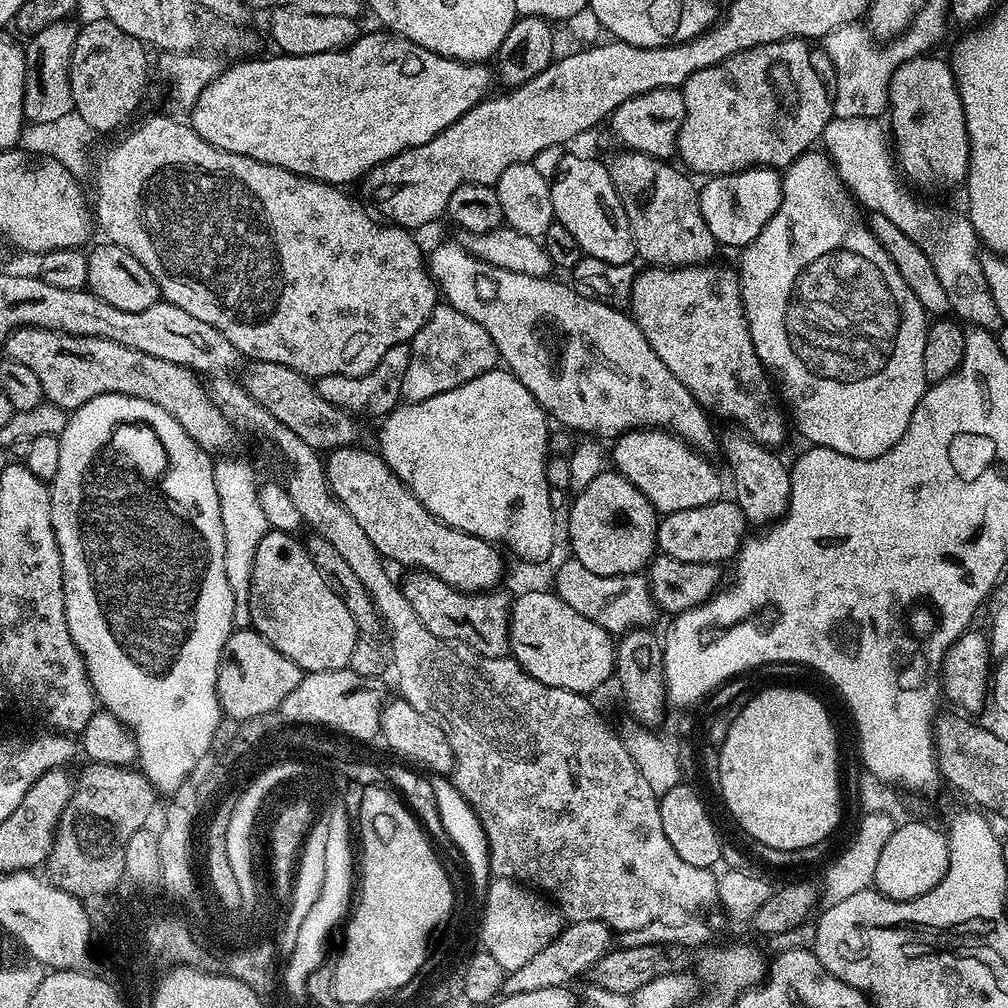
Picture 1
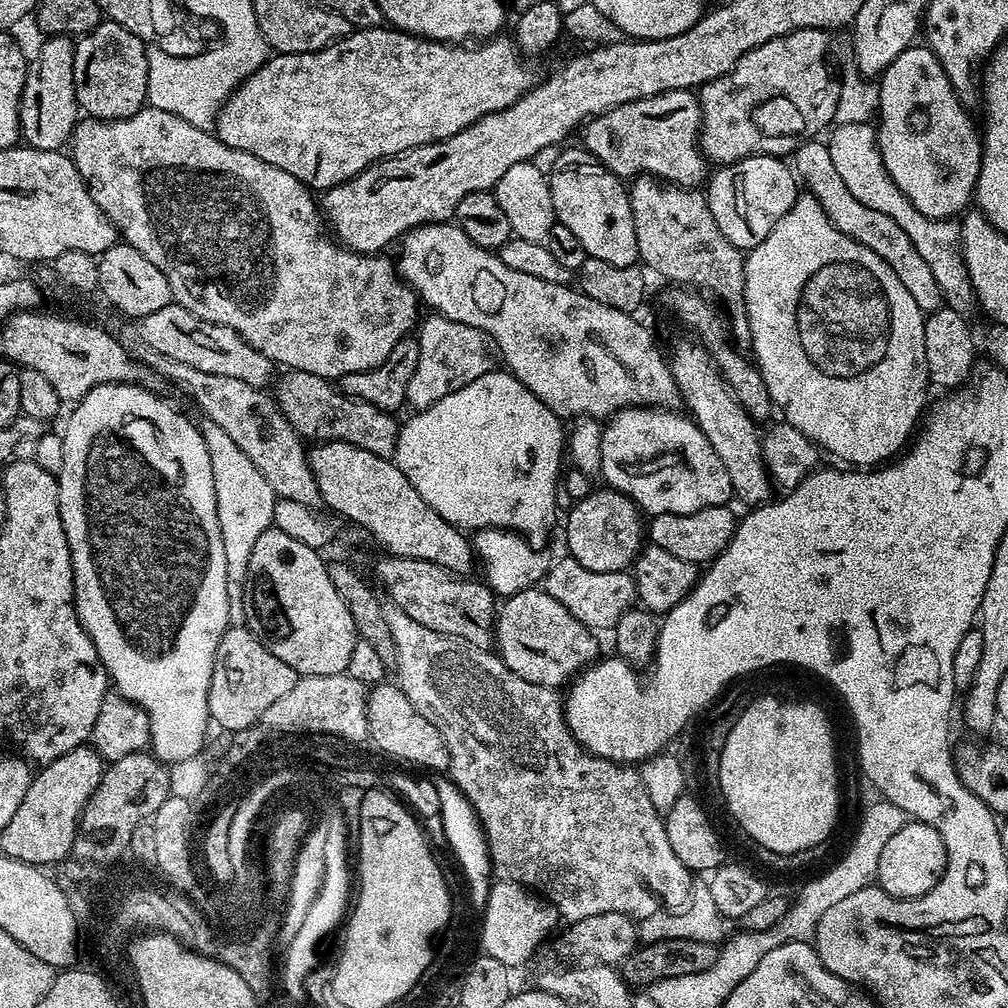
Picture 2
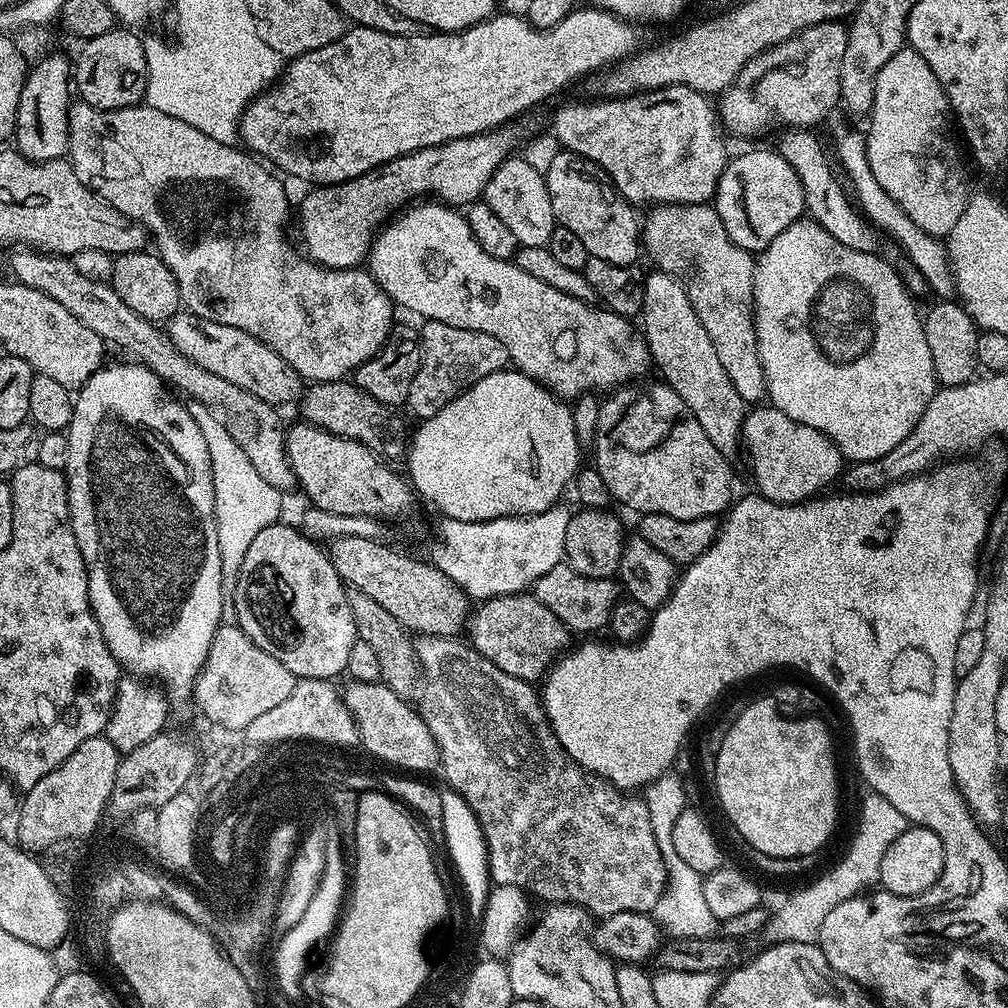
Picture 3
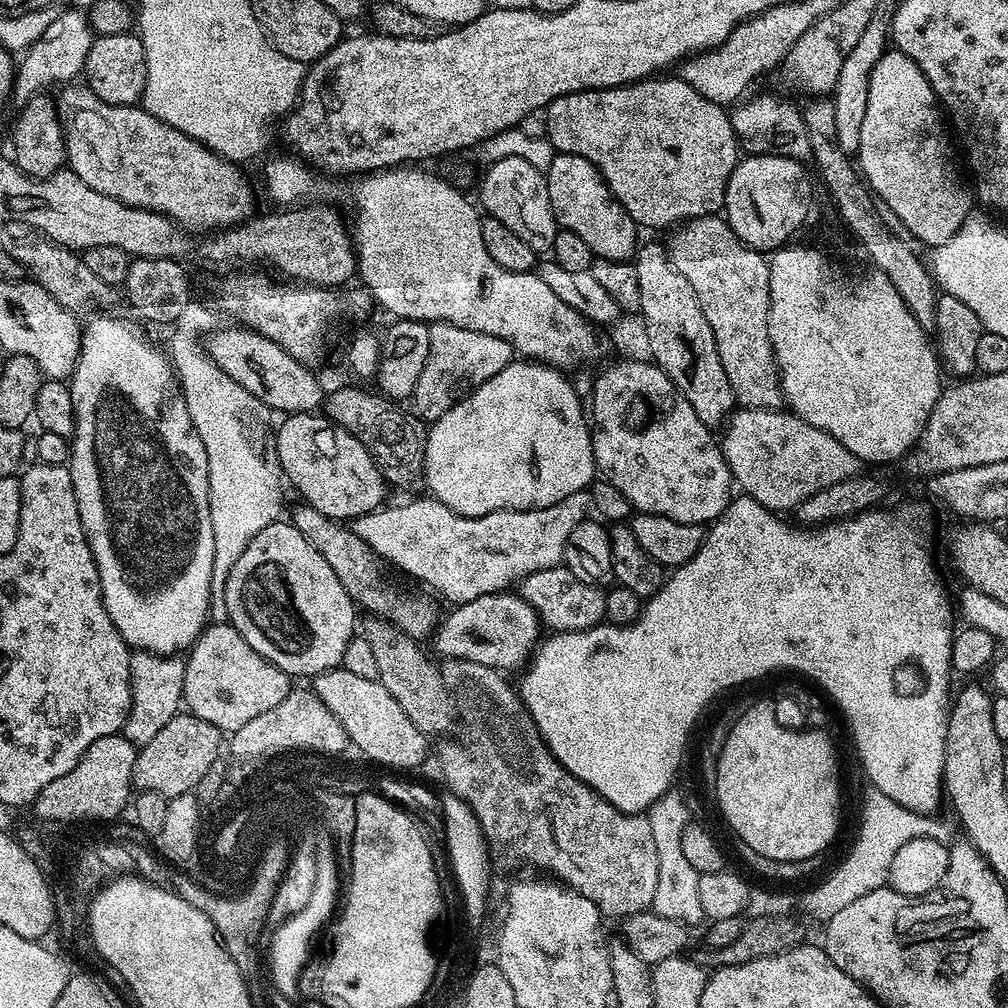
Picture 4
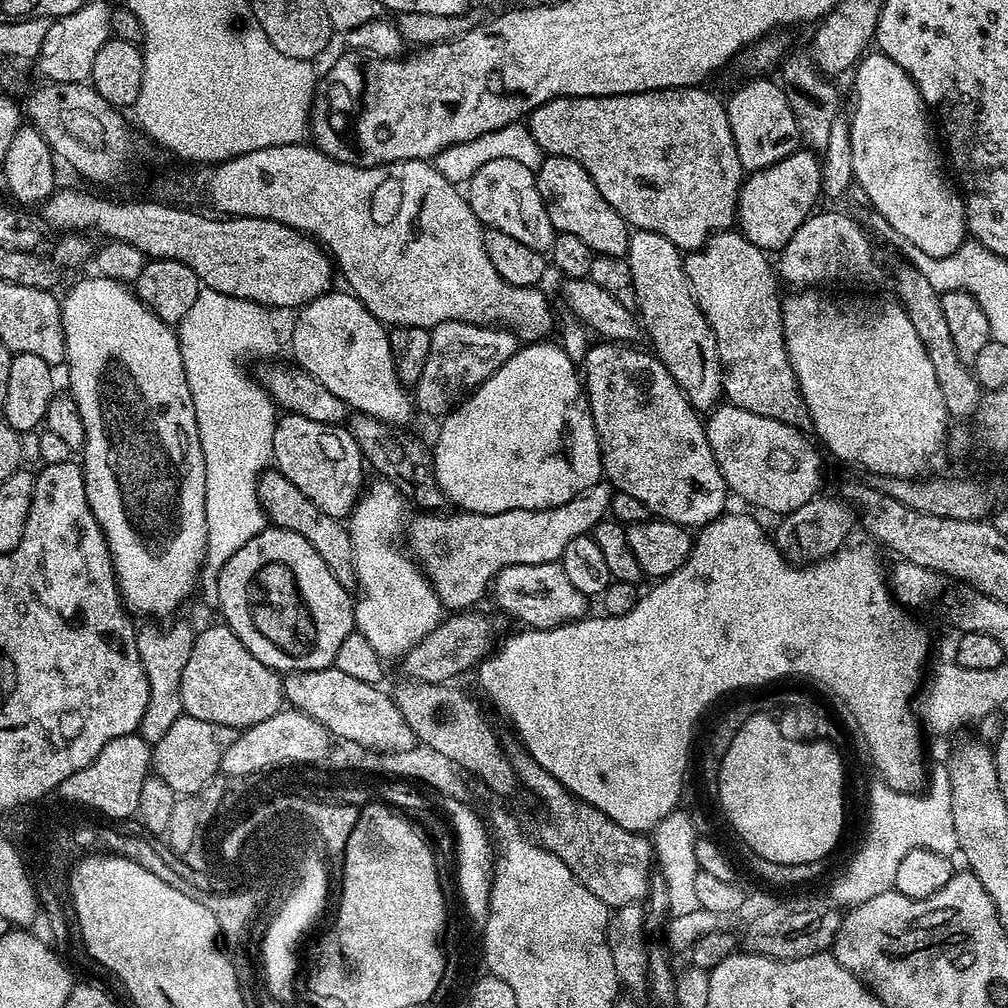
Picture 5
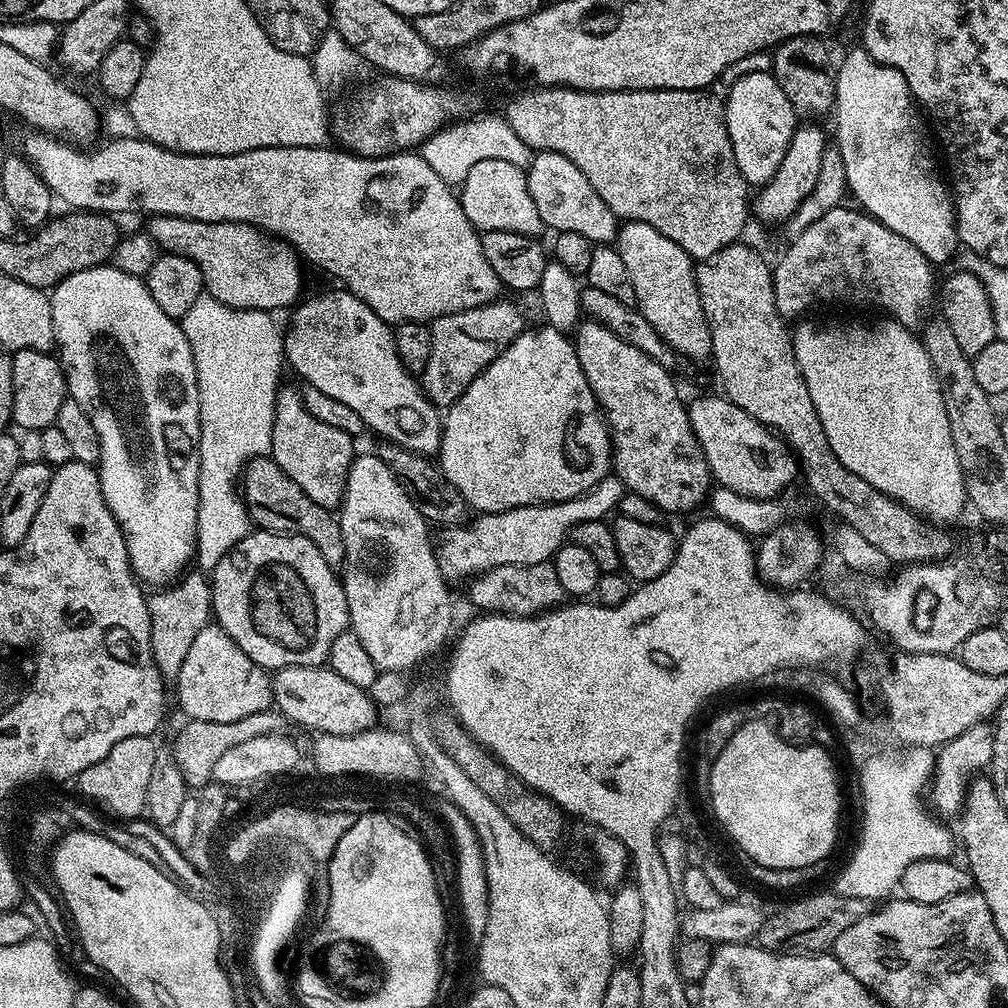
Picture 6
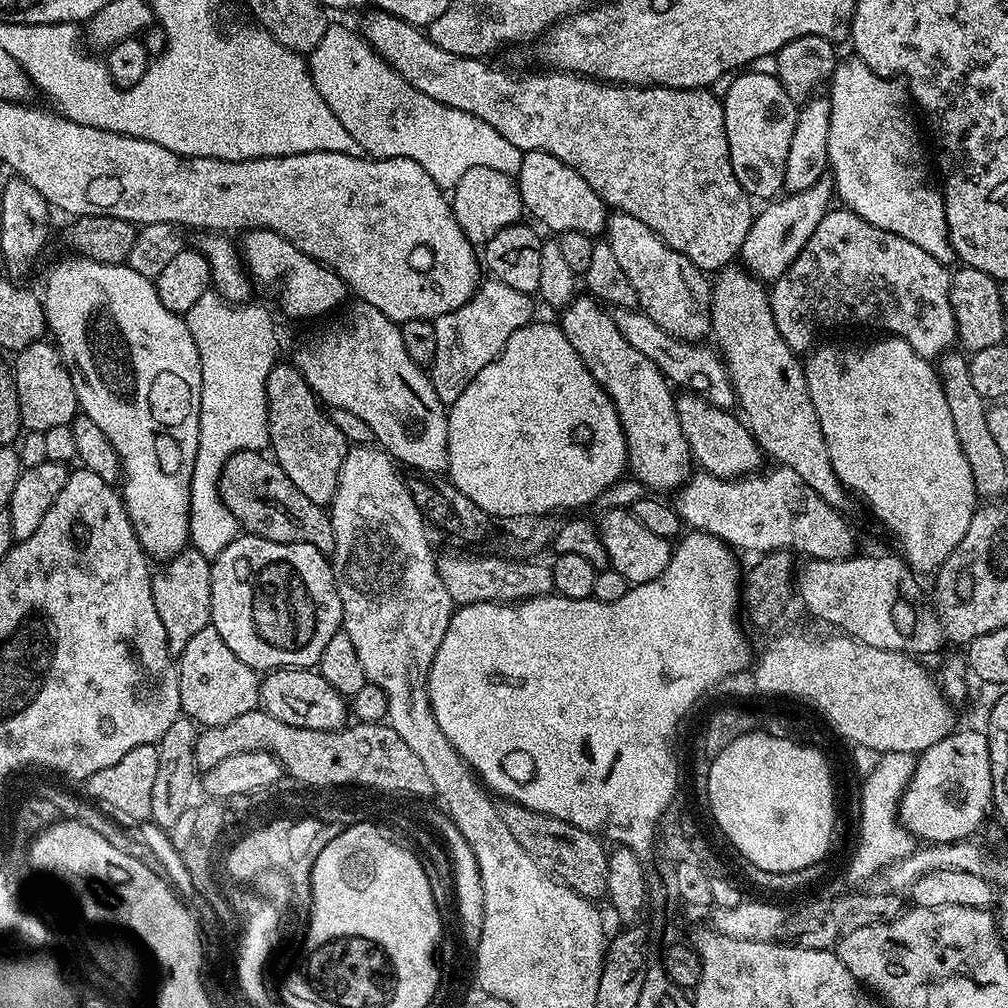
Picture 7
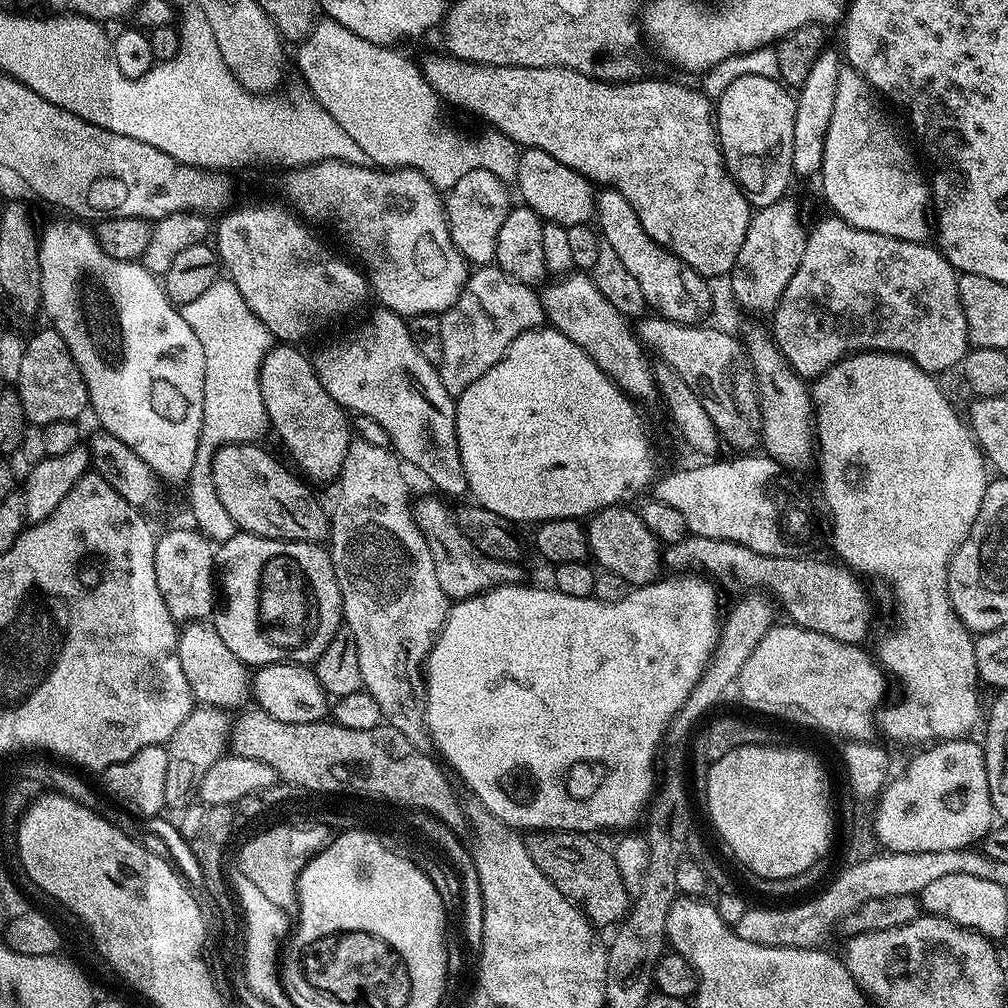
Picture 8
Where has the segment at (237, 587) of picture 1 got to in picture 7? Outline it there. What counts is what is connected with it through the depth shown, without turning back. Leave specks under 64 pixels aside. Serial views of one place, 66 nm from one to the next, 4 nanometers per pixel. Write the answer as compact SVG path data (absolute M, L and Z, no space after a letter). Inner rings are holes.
M209 290L198 298L198 302L186 314L188 329L194 338L194 346L198 346L198 358L202 366L202 394L200 395L200 425L198 426L198 454L194 458L194 474L190 478L190 526L188 527L188 538L191 547L196 548L203 556L215 558L234 542L236 537L241 535L242 526L236 521L234 514L224 505L220 497L220 475L226 466L226 462L234 454L239 452L258 452L269 447L268 442L268 399L266 398L266 378L270 374L272 367L278 363L276 356L276 328L272 325L272 316L264 308L259 308L253 302L229 302L224 297L217 294L214 290Z

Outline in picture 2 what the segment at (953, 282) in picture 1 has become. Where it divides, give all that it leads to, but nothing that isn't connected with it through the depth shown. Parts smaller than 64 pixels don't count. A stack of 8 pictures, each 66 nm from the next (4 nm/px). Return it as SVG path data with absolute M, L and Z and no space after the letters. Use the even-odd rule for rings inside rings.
M844 123L835 125L830 131L826 143L830 150L837 173L854 198L870 210L889 214L898 226L905 230L918 254L929 263L929 277L940 290L943 305L955 313L973 317L978 310L976 292L970 282L969 272L965 268L963 248L960 244L961 230L959 221L949 218L946 220L927 218L921 211L914 209L914 204L906 198L906 194L894 185L893 179L886 172L882 162L880 147L877 145L876 130L871 123Z

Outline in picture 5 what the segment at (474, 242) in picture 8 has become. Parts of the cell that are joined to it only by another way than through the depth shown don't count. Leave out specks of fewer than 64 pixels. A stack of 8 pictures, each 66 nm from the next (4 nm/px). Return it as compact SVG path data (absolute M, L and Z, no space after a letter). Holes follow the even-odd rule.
M494 158L494 162L478 166L476 173L468 179L466 195L470 210L485 229L502 230L502 234L518 238L518 242L535 252L547 253L551 249L557 231L552 227L550 214L546 214L542 194L538 194L535 171L522 166L522 162L514 162L514 158Z

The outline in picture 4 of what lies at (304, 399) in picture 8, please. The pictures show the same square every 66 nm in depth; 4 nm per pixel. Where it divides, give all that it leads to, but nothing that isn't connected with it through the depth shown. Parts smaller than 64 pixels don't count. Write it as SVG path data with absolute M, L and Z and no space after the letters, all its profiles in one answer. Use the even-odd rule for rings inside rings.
M298 412L285 415L281 420L284 421L281 422L280 429L276 432L276 456L280 459L278 468L283 479L287 483L289 480L296 487L297 494L301 496L299 499L303 503L318 510L318 514L326 514L326 518L341 522L351 522L362 514L375 512L385 503L385 478L378 470L372 455L366 450L366 446L358 442L358 438L354 438L344 428L339 428L324 414Z

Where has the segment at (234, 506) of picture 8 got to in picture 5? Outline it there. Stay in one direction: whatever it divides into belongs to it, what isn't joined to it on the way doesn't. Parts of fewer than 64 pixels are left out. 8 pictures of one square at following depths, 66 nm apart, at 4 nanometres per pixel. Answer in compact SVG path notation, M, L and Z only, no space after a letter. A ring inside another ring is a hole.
M275 470L261 472L258 494L265 517L275 527L285 528L294 534L302 534L302 538L306 538L306 542L310 542L310 546L318 550L322 562L330 566L330 574L334 574L334 578L338 578L338 582L342 582L344 588L349 590L356 588L356 570L352 561L348 530L337 517L322 514L322 510L318 510L318 506L314 506L314 502L310 502L310 498L306 498L306 494L298 490L298 486L294 486L294 482L290 482L281 472Z

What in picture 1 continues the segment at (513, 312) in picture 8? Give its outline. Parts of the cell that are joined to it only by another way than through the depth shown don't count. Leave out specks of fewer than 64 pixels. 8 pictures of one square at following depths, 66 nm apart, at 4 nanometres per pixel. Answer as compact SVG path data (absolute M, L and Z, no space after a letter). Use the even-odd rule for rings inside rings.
M446 302L437 303L422 330L418 330L418 334L411 340L410 347L410 367L406 369L406 378L402 378L402 397L408 402L434 398L434 394L446 394L446 390L454 390L470 382L470 378L478 378L493 371L498 364L494 338L490 338L490 334L486 334L486 330L478 322L474 322L474 318L466 318L466 314L454 310Z

